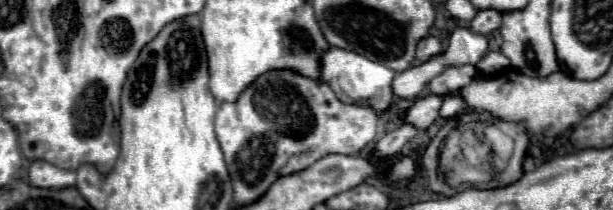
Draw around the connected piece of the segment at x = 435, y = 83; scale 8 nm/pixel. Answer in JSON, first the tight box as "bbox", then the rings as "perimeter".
{"bbox":[429,66,477,96],"perimeter":[[[461,66],[461,68],[447,68],[441,76],[433,78],[429,82],[431,94],[437,96],[447,96],[455,90],[461,90],[465,84],[469,84],[477,74],[475,66]]]}

